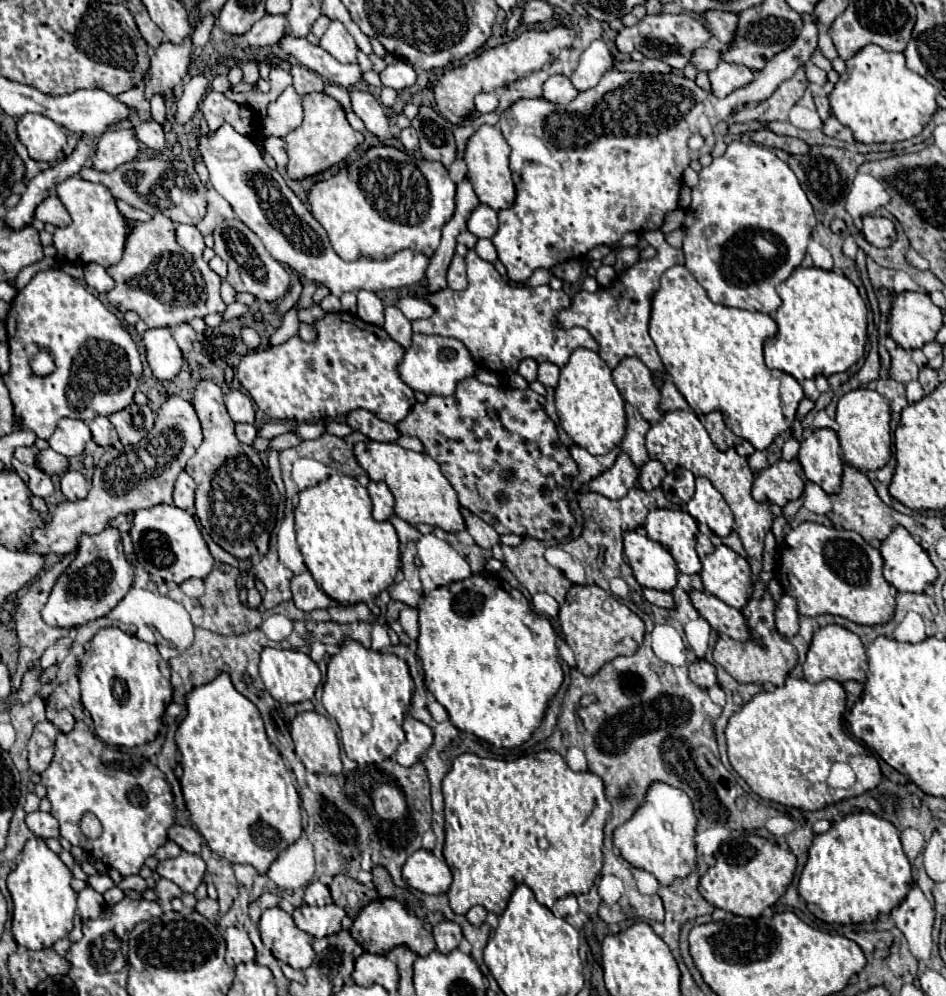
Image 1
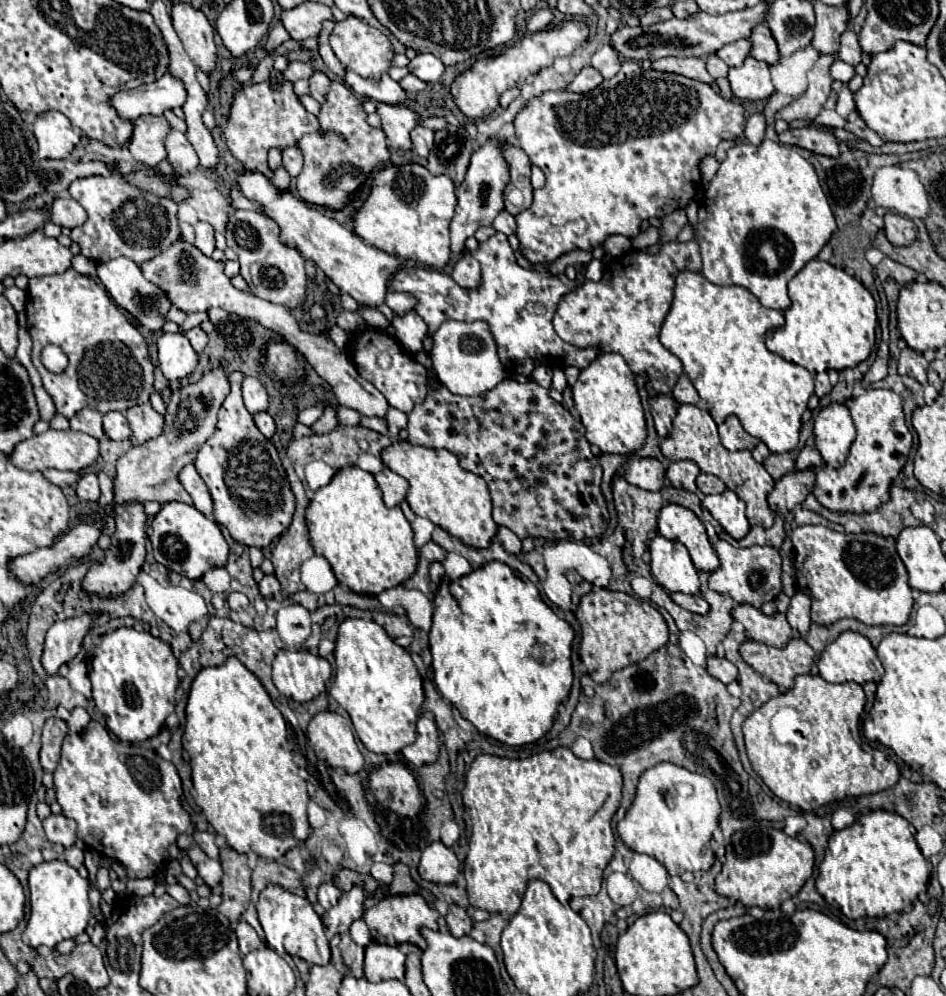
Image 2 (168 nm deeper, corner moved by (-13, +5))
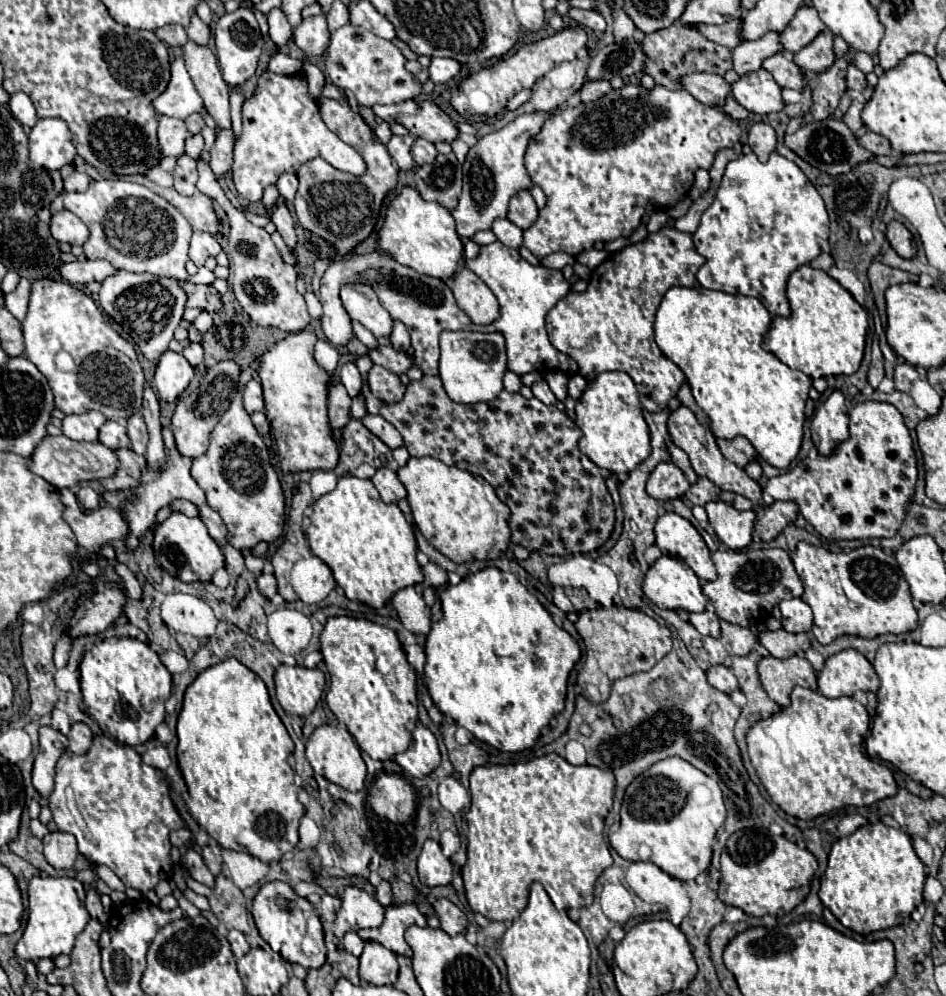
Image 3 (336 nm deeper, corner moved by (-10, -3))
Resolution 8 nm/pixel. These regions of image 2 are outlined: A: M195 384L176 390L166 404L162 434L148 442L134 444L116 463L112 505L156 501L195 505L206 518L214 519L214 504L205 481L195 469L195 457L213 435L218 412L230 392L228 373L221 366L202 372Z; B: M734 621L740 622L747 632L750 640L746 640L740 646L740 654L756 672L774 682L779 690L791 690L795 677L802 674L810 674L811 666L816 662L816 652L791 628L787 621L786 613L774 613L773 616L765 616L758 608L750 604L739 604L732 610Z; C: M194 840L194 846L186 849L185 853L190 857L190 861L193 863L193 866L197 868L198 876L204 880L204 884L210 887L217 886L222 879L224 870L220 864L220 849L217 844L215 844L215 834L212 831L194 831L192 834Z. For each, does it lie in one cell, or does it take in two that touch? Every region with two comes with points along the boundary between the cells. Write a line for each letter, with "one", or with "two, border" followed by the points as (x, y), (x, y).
A: two, border (193, 464), (186, 464), (176, 474), (176, 479), (188, 493), (192, 504)
B: two, border (795, 634), (786, 646), (781, 648), (772, 647), (754, 639), (750, 640)
C: two, border (195, 844), (210, 857), (219, 859)

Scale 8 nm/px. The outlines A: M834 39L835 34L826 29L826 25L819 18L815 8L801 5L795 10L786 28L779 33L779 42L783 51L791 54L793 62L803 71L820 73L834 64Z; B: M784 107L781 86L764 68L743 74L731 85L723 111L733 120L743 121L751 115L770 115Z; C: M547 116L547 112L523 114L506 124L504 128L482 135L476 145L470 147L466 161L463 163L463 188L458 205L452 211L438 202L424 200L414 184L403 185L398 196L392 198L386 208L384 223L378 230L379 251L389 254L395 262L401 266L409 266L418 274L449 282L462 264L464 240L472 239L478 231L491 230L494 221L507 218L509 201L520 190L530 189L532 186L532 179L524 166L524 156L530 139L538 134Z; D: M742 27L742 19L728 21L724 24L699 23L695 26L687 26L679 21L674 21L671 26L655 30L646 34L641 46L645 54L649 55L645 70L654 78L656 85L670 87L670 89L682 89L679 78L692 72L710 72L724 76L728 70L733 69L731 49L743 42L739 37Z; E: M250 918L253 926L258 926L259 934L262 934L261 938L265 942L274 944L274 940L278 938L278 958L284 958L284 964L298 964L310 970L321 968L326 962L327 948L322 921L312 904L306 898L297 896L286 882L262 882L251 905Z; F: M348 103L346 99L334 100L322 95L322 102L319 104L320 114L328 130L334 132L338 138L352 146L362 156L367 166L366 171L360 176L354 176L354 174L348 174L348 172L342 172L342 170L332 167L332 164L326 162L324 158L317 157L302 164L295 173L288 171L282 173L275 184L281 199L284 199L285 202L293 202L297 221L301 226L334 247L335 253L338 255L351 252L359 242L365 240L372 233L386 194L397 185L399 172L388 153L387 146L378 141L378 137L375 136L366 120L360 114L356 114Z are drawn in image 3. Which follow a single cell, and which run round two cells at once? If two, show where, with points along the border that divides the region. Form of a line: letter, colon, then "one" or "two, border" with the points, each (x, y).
A: two, border (825, 29), (808, 43), (791, 55)
B: two, border (731, 93), (740, 104), (751, 114)
C: two, border (451, 211), (450, 214), (454, 221), (455, 232), (463, 240)
D: two, border (694, 26), (707, 39), (715, 41), (729, 50)
E: one
F: two, border (295, 173), (298, 185), (293, 201)

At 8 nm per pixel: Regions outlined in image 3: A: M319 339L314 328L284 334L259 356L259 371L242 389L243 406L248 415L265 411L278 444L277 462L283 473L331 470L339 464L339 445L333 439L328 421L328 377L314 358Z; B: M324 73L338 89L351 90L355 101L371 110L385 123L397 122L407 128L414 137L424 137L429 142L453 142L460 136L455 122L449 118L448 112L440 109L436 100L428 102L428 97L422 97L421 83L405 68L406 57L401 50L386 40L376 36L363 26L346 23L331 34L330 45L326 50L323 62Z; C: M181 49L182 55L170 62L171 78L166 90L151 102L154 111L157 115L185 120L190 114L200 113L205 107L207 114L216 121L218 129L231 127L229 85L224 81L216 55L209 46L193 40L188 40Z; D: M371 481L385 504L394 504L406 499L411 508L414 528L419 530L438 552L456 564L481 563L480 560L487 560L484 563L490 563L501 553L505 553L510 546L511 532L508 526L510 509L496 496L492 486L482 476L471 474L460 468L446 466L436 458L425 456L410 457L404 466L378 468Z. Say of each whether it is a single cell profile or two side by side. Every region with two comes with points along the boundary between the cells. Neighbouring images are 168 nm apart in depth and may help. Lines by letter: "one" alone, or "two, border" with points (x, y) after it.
A: two, border (256, 375), (261, 385), (265, 410)
B: two, border (422, 97), (404, 99), (395, 103), (374, 103), (370, 107)
C: two, border (181, 56), (195, 90), (201, 98), (203, 107)
D: two, border (395, 468), (397, 479), (405, 487), (405, 498)

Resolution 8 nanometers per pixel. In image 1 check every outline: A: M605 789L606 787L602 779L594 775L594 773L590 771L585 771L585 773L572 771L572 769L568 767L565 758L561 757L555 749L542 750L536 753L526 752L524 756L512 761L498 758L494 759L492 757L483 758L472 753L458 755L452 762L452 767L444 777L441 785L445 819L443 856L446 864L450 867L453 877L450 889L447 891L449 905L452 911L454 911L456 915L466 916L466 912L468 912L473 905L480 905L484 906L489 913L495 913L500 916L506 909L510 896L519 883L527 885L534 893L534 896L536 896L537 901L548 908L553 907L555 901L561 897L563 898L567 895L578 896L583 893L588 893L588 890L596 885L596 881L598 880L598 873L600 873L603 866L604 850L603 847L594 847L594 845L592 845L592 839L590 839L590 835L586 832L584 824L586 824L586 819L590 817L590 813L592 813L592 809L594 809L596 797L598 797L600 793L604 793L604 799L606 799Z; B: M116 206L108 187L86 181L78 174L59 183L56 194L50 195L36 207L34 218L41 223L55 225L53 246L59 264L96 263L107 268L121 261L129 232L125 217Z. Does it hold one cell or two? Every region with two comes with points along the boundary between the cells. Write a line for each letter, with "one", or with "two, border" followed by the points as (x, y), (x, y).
A: one
B: two, border (56, 193), (71, 218), (67, 225), (56, 228)

